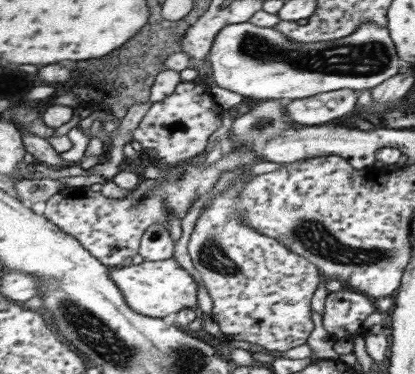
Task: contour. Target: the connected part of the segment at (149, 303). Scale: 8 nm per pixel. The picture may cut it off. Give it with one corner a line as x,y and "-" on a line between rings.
174,260
146,261
140,264
110,268
108,277
124,296
124,302
132,311
148,317
162,318
180,309
196,309
198,285
192,275

